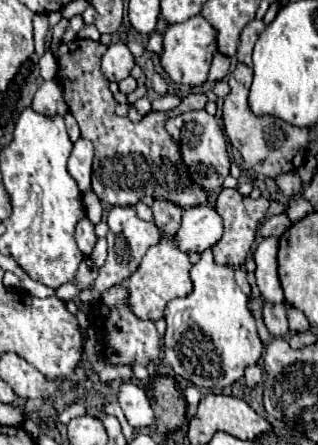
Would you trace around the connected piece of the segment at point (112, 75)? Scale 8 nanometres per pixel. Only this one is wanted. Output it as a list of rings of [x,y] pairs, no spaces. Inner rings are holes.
[[[118,41],[118,43],[112,43],[108,45],[108,51],[100,57],[100,69],[102,69],[102,75],[108,79],[108,81],[122,81],[130,75],[130,69],[134,67],[134,57],[128,49],[126,43]]]

